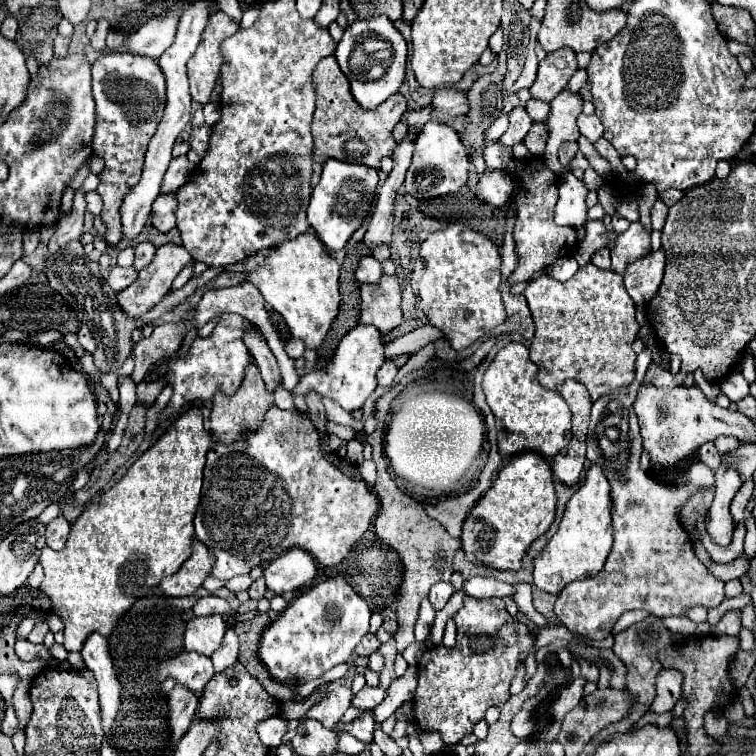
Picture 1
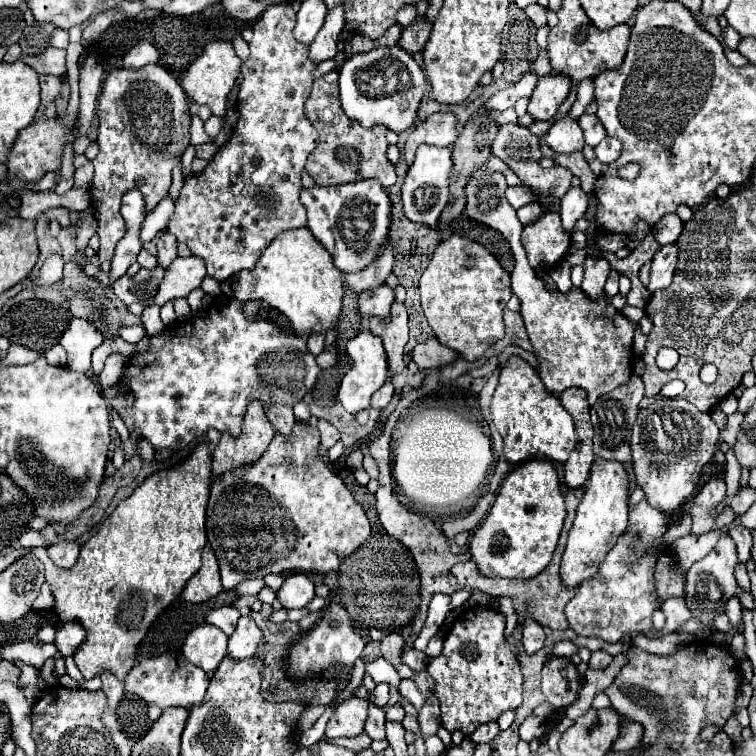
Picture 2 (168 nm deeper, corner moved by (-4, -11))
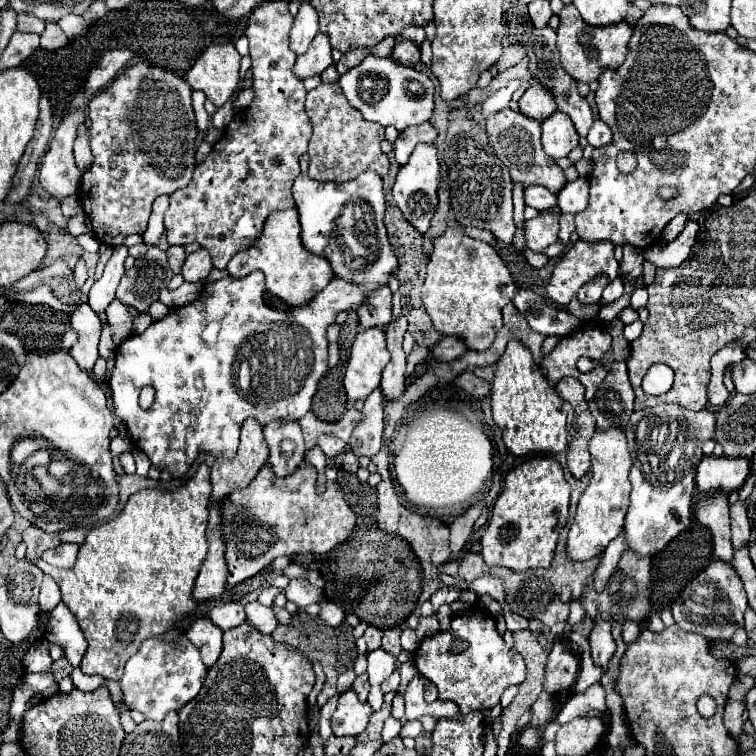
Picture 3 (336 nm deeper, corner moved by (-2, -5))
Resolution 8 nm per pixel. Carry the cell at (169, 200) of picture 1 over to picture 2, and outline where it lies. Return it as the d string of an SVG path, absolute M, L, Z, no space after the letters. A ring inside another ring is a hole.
M163 232L163 236L157 240L157 260L163 268L167 268L177 258L177 240L173 234Z

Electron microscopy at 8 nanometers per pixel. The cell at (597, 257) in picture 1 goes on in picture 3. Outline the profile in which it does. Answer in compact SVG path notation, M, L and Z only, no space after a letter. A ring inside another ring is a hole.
M615 278L615 282L609 282L609 286L603 290L603 300L613 302L623 294L623 278Z

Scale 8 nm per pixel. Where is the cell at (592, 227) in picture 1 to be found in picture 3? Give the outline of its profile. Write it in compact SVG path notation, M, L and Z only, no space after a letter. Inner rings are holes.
M593 278L593 282L587 282L587 286L583 286L577 294L577 298L583 302L583 304L595 304L599 302L601 298L601 292L603 288L607 286L607 278Z

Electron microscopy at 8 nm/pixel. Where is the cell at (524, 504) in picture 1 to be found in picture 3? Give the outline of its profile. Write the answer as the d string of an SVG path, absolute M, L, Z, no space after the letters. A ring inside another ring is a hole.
M533 456L515 466L497 496L489 524L481 536L481 556L487 566L503 566L515 572L529 568L547 568L553 558L559 530L569 518L571 486L563 476L563 468L553 456Z

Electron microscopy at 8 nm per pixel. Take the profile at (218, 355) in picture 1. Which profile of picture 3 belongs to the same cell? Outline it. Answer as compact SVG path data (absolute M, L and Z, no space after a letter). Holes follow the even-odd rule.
M251 272L249 276L245 276L243 280L235 280L235 278L223 278L211 284L205 284L205 288L201 290L199 298L187 306L181 308L173 308L163 320L153 322L143 334L133 334L131 338L127 338L119 348L117 348L117 360L115 360L115 370L111 374L109 380L109 388L111 388L111 400L113 400L113 410L115 416L121 418L125 422L125 426L129 428L129 434L135 442L137 448L141 448L149 460L153 462L153 466L157 468L167 468L173 476L183 476L187 472L187 468L195 462L195 458L199 456L199 452L211 452L213 456L225 456L225 458L233 458L239 446L239 430L245 418L257 418L263 426L269 424L271 420L299 420L301 416L305 416L311 408L311 398L317 392L317 382L319 378L327 372L327 338L325 338L325 330L329 324L335 322L335 316L341 310L349 310L349 308L357 308L361 302L365 302L363 298L363 288L355 286L353 282L343 282L341 278L333 278L331 284L321 290L307 306L303 308L293 308L289 312L277 312L271 310L269 306L265 306L263 300L263 286L265 286L265 278L261 272ZM141 386L153 386L155 388L155 402L151 404L151 408L143 410L137 402Z

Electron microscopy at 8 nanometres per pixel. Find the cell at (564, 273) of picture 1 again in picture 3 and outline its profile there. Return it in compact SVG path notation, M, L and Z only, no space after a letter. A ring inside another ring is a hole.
M583 240L575 242L575 244L563 254L563 258L557 262L557 266L555 266L555 270L553 270L553 276L551 276L549 284L547 284L547 294L549 294L549 298L551 298L553 302L557 302L559 306L567 306L569 298L571 298L573 294L577 294L577 290L579 290L585 282L589 282L593 276L597 276L597 274L607 274L609 280L613 280L615 276L619 276L619 264L617 264L617 260L613 258L613 248L615 248L613 242L583 242Z

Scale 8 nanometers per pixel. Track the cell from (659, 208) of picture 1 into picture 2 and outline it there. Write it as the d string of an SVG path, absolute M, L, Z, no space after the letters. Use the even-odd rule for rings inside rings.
M669 214L669 216L663 216L663 220L655 224L653 236L661 246L665 246L669 242L677 242L681 230L683 230L683 222L679 220L679 216L677 214Z

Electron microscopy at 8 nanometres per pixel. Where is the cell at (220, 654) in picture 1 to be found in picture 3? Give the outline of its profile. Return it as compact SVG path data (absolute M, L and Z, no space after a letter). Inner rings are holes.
M247 602L245 604L245 612L247 612L245 622L253 630L259 630L261 634L271 634L275 630L277 620L275 620L275 616L273 616L269 606L261 606L259 602Z

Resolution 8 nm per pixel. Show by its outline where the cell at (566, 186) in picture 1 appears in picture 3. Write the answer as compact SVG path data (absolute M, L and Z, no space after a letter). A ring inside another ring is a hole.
M577 178L575 182L567 182L565 188L557 194L557 206L563 214L577 214L587 206L589 200L589 180Z

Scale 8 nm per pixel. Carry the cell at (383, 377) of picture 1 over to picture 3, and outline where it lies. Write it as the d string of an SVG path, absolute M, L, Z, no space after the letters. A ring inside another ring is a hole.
M375 388L373 394L365 400L363 420L353 430L349 438L349 446L357 456L373 456L381 448L381 434L383 434L383 390Z

